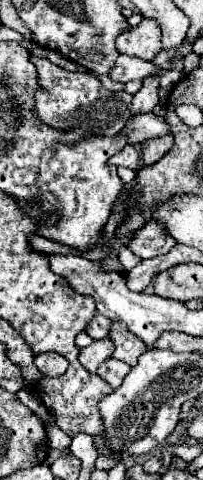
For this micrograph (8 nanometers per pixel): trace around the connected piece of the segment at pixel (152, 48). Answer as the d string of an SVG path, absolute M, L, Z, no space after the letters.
M142 19L140 25L136 25L128 31L122 31L116 37L116 49L122 55L152 61L162 51L160 39L162 39L162 35L160 35L158 25L154 25L154 21L150 21L150 19Z

